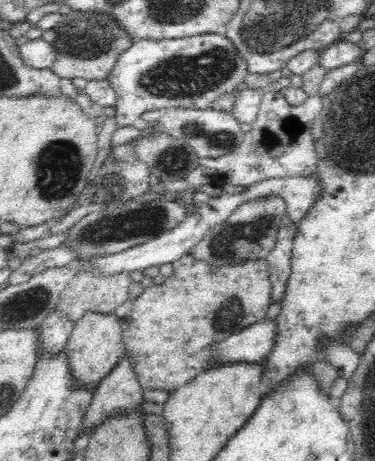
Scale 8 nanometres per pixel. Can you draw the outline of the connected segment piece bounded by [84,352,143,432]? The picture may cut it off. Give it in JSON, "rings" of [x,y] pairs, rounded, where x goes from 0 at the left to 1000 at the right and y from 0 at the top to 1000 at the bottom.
{"rings":[[[331,764],[309,794],[261,829],[227,902],[224,931],[248,937],[309,889],[357,889],[381,872],[379,846],[349,777]]]}

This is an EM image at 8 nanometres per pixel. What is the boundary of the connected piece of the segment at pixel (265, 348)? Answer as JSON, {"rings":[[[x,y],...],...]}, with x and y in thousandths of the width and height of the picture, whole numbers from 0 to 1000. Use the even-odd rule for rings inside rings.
{"rings":[[[699,690],[587,740],[552,794],[571,794],[576,785],[696,787],[731,755],[736,731],[733,690]]]}

